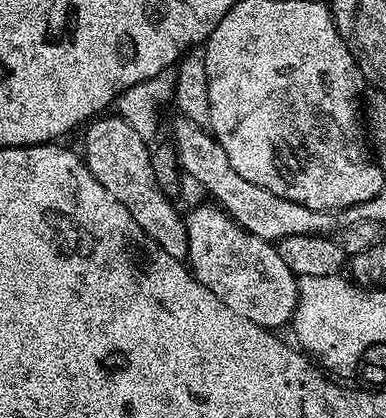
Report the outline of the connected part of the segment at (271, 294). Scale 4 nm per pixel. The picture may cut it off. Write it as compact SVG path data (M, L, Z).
M215 203L197 204L189 212L192 213L184 216L186 242L188 243L186 264L196 280L202 282L202 286L206 286L210 294L214 294L226 306L230 306L234 314L242 314L242 318L250 318L250 322L269 330L280 330L283 324L285 327L296 312L298 278L290 270L290 266L282 262L276 244L250 234Z

